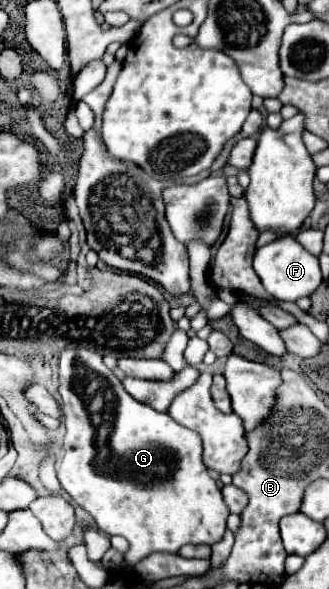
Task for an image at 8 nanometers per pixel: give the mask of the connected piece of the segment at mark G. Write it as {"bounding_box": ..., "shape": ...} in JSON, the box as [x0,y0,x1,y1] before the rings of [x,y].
{"bounding_box":[58,347,230,565],"shape":[[[68,347],[60,353],[58,391],[62,395],[66,427],[66,455],[60,463],[58,479],[68,495],[94,517],[100,531],[128,539],[130,547],[124,553],[126,563],[136,565],[146,555],[160,551],[178,553],[186,543],[214,545],[224,537],[230,511],[224,505],[220,487],[202,463],[202,443],[194,431],[178,425],[168,413],[154,411],[130,397],[122,381],[104,365],[102,355],[92,349]]]}

